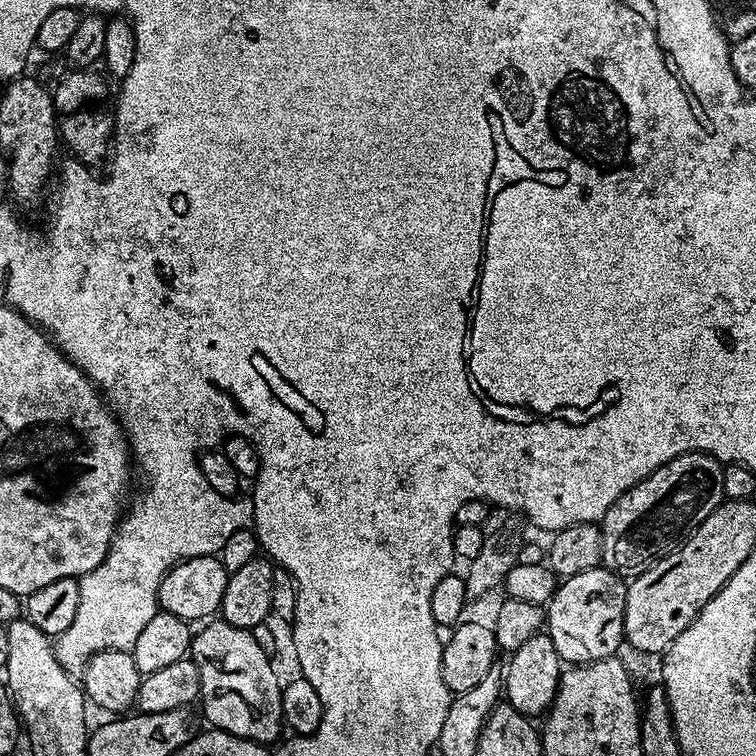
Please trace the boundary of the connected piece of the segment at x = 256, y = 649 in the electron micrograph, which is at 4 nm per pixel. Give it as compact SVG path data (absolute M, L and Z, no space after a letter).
M223 618L205 623L201 632L192 637L190 659L195 662L200 675L199 703L204 704L204 716L213 729L229 732L243 740L252 740L255 744L271 745L271 740L279 741L280 728L285 723L282 710L282 694L277 679L271 669L269 653L256 641L257 633L247 628L230 626Z

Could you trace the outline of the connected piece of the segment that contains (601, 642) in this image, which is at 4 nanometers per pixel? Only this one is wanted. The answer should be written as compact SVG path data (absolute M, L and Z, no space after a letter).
M603 566L594 570L582 570L582 574L574 574L561 579L556 585L556 593L546 605L546 635L554 642L554 650L558 650L561 661L565 665L575 666L605 660L619 653L624 639L624 611L626 610L626 594L628 584L611 568Z

